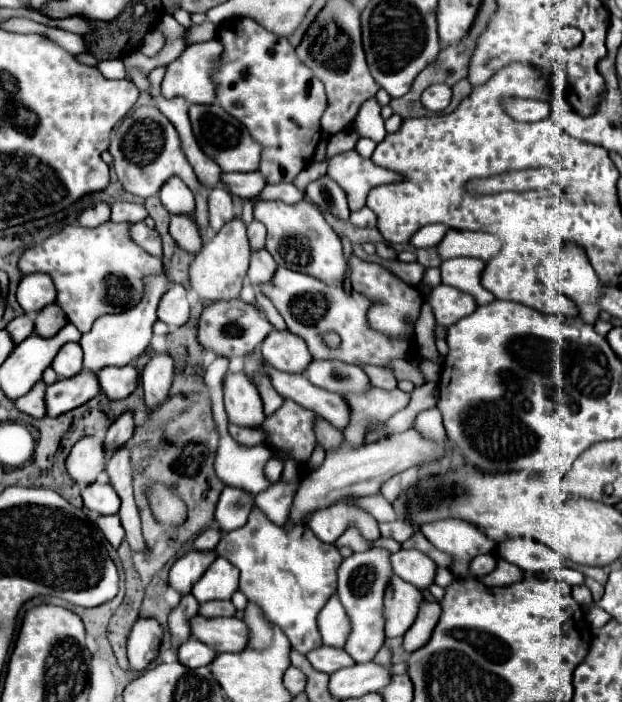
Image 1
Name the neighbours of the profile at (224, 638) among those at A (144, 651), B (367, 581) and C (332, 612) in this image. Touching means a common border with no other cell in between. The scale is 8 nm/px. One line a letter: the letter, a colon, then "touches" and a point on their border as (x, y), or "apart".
A: apart
B: apart
C: apart

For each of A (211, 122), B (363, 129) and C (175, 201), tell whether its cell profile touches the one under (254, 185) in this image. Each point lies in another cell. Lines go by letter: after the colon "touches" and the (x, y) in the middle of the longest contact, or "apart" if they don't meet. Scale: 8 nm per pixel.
A: touches (239, 172)
B: apart
C: apart

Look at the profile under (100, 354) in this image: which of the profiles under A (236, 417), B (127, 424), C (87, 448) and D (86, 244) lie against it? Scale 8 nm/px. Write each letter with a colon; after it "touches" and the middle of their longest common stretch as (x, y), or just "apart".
A: apart
B: apart
C: apart
D: touches (129, 308)

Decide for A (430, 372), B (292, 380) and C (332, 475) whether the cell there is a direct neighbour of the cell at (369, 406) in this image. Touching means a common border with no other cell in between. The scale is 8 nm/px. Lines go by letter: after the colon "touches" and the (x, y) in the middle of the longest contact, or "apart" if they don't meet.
A: apart
B: touches (349, 412)
C: touches (351, 446)

